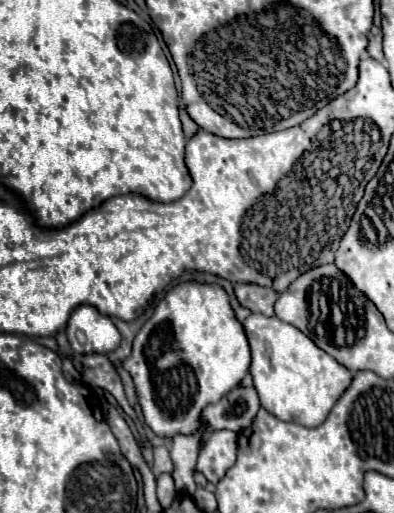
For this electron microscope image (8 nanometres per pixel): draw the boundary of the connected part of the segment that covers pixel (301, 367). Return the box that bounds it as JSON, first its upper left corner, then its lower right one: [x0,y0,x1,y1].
[244,313,352,427]

